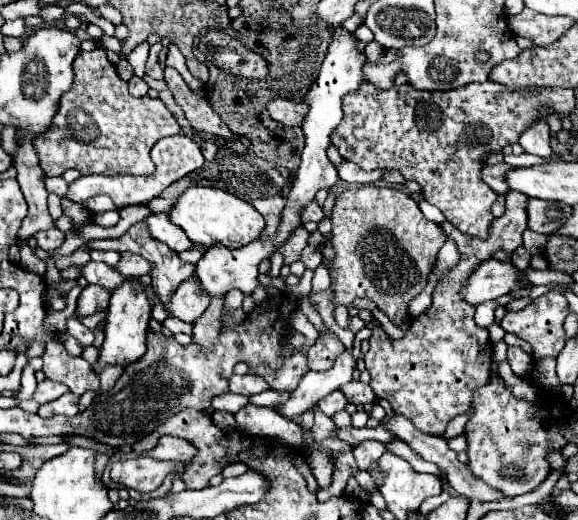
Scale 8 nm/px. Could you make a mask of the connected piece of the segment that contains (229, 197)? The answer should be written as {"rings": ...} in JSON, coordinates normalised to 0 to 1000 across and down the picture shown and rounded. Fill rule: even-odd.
{"rings":[[[334,358],[306,385],[303,400],[296,404],[292,419],[320,442],[330,465],[351,469],[358,477],[372,469],[386,469],[393,477],[417,477],[438,462],[445,462],[458,438],[458,419],[424,385],[375,362],[351,362]],[[348,458],[369,458],[369,462],[348,462]]]}

